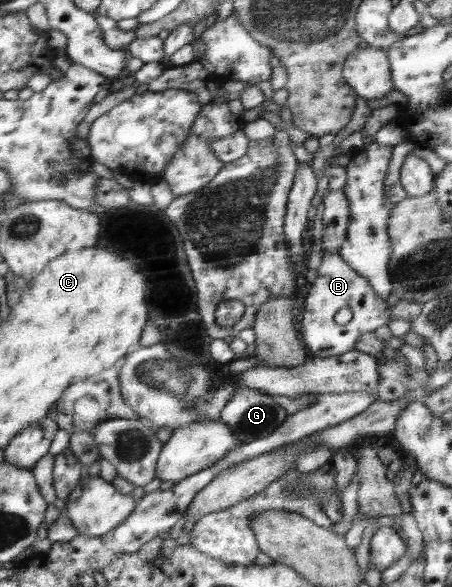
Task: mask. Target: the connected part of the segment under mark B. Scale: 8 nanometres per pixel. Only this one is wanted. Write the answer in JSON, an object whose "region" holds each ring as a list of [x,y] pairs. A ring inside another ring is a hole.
{"region":[[[325,254],[317,269],[317,281],[312,284],[297,315],[297,325],[305,348],[315,358],[341,356],[356,349],[365,332],[373,332],[377,327],[389,323],[389,307],[385,299],[377,296],[368,279],[353,270],[339,254]],[[349,307],[352,319],[345,325],[335,322],[333,317],[339,309]]]}

